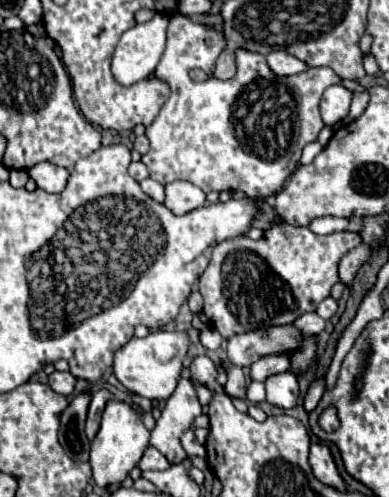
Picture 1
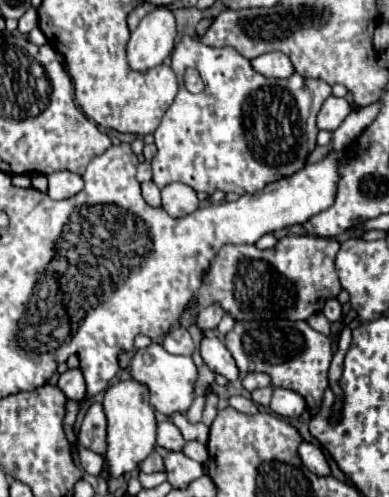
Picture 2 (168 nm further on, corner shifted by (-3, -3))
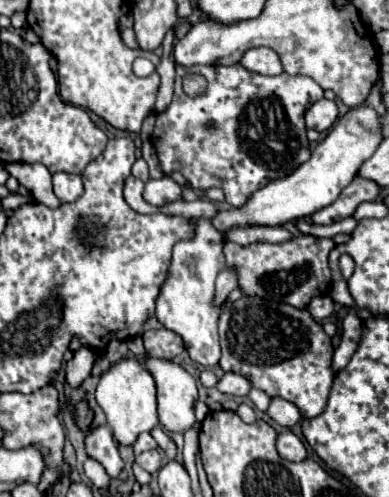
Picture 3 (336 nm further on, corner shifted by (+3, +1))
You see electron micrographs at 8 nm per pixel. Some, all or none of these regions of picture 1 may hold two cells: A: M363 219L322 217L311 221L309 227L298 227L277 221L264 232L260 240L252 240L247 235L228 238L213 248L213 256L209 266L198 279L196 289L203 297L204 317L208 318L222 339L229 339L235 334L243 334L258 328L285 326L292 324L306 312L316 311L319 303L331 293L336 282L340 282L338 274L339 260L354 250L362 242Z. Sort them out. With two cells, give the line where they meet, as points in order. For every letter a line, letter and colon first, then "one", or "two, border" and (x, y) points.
A: two, border (307, 227), (320, 234), (333, 231), (354, 231), (359, 233)

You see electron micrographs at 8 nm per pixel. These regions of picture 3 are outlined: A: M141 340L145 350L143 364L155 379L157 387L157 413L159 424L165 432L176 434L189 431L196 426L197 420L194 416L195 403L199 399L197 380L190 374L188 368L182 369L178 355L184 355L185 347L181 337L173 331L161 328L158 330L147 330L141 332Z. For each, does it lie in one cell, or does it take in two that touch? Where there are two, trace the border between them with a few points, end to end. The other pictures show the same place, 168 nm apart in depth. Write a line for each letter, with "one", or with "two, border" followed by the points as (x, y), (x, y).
A: two, border (146, 356), (162, 359), (177, 361)

